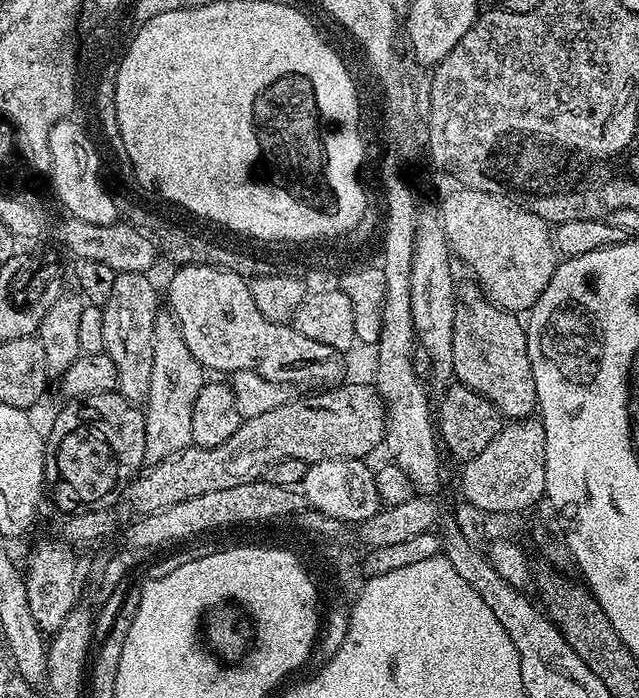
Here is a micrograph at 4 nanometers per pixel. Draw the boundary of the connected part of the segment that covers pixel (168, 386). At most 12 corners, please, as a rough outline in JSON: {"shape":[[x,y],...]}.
{"shape":[[169,311],[156,315],[145,461],[192,444],[206,372]]}

